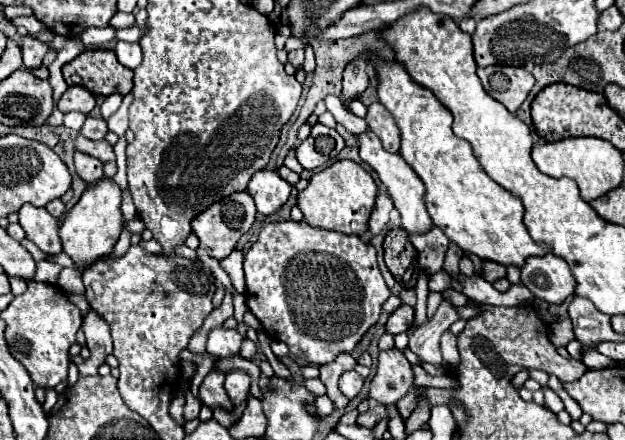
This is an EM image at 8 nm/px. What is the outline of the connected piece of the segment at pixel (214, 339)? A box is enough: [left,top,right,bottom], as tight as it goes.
[206,325,244,359]

